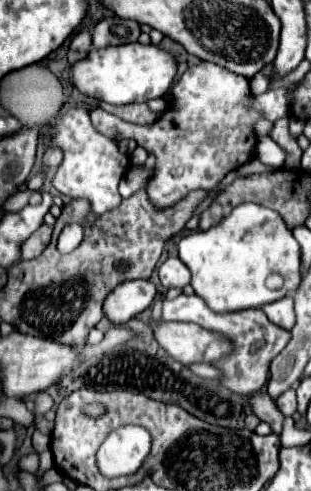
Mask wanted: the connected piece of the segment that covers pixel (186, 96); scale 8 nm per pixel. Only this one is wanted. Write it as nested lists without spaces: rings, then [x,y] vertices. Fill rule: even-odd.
[[[201,61],[195,67],[189,67],[181,79],[169,91],[171,101],[163,115],[151,125],[133,125],[125,123],[119,117],[93,109],[91,121],[103,135],[109,139],[131,137],[157,157],[153,179],[149,181],[147,193],[155,207],[173,205],[183,199],[189,191],[213,189],[229,171],[255,159],[257,135],[253,125],[263,119],[263,113],[251,105],[251,87],[249,79],[233,75],[229,69],[223,69],[215,63]]]

